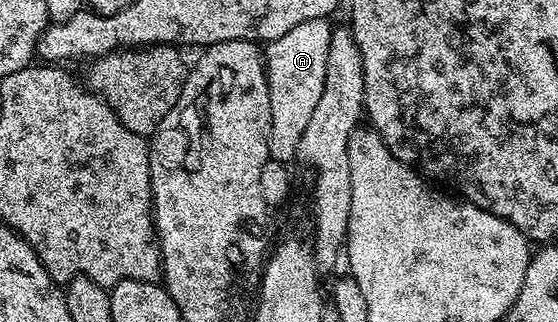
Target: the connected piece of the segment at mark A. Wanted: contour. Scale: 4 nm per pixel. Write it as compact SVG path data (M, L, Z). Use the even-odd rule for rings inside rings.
M327 18L307 20L265 46L267 85L270 87L268 155L271 160L288 163L297 156L302 133L325 90L332 31L333 26Z

